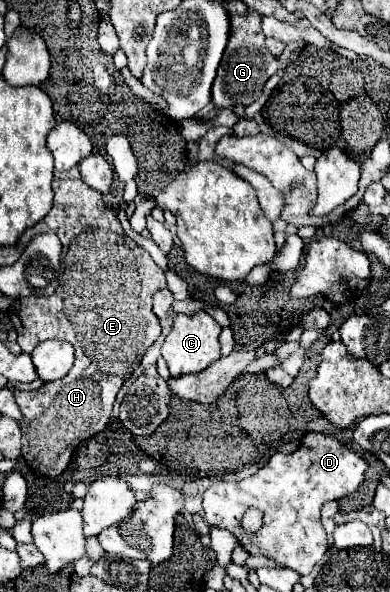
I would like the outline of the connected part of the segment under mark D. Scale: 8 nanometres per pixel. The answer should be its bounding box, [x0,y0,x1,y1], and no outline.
[202,433,368,575]

